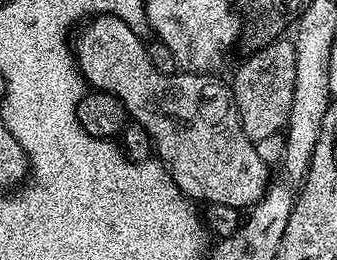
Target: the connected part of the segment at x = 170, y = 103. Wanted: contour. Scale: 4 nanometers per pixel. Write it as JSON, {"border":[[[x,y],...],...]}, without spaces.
{"border":[[[92,16],[84,26],[76,44],[74,43],[76,66],[81,76],[95,91],[109,92],[111,96],[118,98],[129,117],[148,131],[155,155],[189,200],[203,202],[205,205],[222,203],[247,210],[262,199],[270,183],[269,165],[258,154],[255,143],[240,128],[236,101],[233,100],[227,83],[219,84],[212,80],[216,78],[208,74],[167,76],[154,70],[154,66],[148,61],[145,41],[140,41],[141,33],[117,16]]]}

